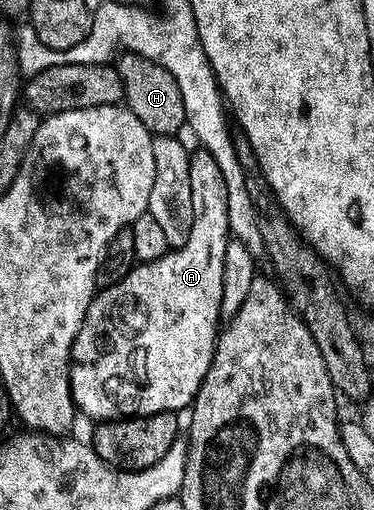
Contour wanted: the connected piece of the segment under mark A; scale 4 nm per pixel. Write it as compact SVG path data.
M197 147L189 154L189 170L191 171L191 207L193 208L193 226L191 235L187 235L187 243L176 246L164 257L154 261L146 261L134 265L133 270L122 281L114 285L106 285L94 296L89 304L87 315L79 327L79 335L73 344L73 352L69 363L69 387L73 394L73 404L89 417L94 417L94 422L115 421L127 417L146 417L156 413L176 414L177 409L188 410L197 397L199 387L205 381L207 371L213 362L213 352L217 350L219 324L222 320L221 300L223 299L223 255L227 251L231 234L227 223L227 186L219 166L215 163L211 151Z

